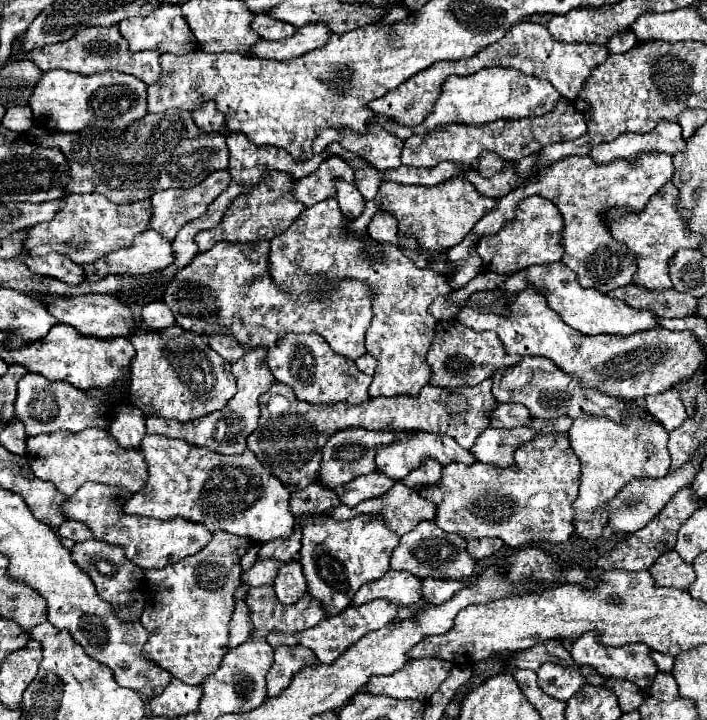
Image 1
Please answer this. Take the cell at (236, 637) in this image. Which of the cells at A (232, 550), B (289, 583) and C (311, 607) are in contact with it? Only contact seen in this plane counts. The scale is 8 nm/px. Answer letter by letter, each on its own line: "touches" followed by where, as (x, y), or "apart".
A: touches (232, 615)
B: apart
C: touches (248, 612)

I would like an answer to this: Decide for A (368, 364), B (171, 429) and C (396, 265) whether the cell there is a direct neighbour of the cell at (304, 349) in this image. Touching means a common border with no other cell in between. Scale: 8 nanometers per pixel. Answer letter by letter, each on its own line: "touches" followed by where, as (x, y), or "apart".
A: touches (363, 372)
B: touches (269, 367)
C: touches (369, 387)

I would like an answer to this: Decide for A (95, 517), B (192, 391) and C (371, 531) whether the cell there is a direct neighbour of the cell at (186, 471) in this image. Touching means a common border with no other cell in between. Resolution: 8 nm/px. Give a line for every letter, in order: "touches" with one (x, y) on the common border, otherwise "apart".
A: touches (163, 519)
B: apart
C: touches (289, 505)

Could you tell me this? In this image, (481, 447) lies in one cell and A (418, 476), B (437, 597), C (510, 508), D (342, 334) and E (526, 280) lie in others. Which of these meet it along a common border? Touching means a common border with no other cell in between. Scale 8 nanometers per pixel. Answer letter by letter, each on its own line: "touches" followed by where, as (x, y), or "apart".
A: apart
B: apart
C: touches (513, 456)
D: apart
E: apart

